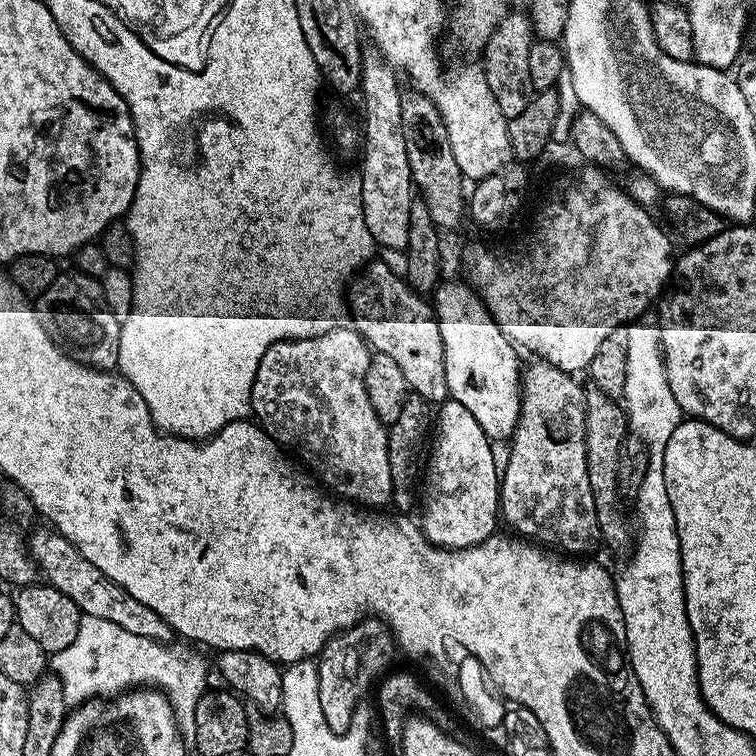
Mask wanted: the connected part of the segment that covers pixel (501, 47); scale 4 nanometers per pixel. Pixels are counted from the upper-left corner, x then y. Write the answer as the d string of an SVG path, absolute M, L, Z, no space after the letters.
M505 11L495 21L492 31L483 41L483 44L485 43L484 74L488 79L490 90L493 91L494 99L498 102L499 109L507 118L522 114L522 110L526 110L526 106L534 95L528 63L530 48L534 41L534 25L523 11L520 12Z

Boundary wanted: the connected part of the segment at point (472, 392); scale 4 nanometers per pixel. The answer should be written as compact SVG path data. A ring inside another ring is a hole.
M441 283L435 289L435 296L434 315L442 330L449 397L462 402L474 414L489 440L507 441L520 417L522 363L516 357L517 345L506 339L483 300L467 283Z

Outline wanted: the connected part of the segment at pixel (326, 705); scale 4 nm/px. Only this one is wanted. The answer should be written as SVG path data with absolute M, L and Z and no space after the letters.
M375 618L361 619L353 628L337 632L324 643L318 660L318 693L326 723L332 731L344 733L347 730L355 708L367 697L364 695L368 687L372 683L373 687L389 671L388 663L397 652L398 645L388 625Z

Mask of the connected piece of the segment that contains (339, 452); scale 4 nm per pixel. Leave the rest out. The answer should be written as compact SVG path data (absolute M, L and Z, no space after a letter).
M337 326L321 336L279 340L270 346L270 350L262 354L254 374L251 415L281 449L299 457L325 489L349 502L376 510L381 507L379 504L388 499L391 501L394 496L388 457L388 428L378 418L370 394L366 394L366 374L372 352L364 343L363 336L348 328Z

